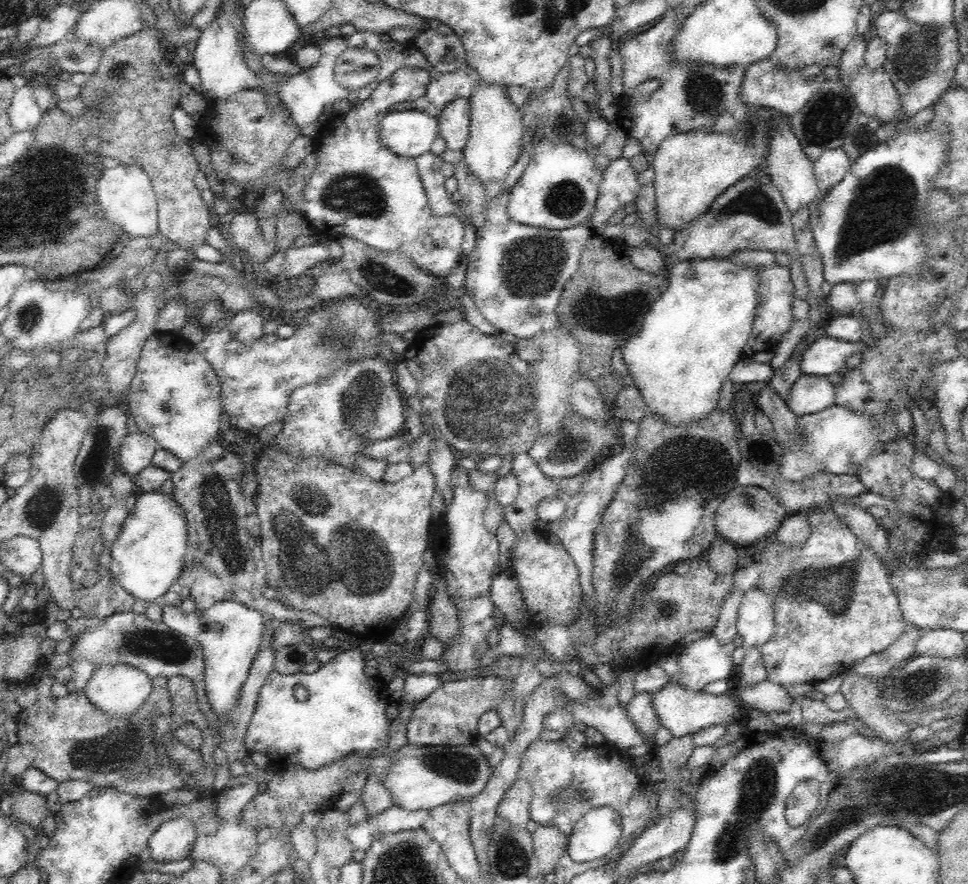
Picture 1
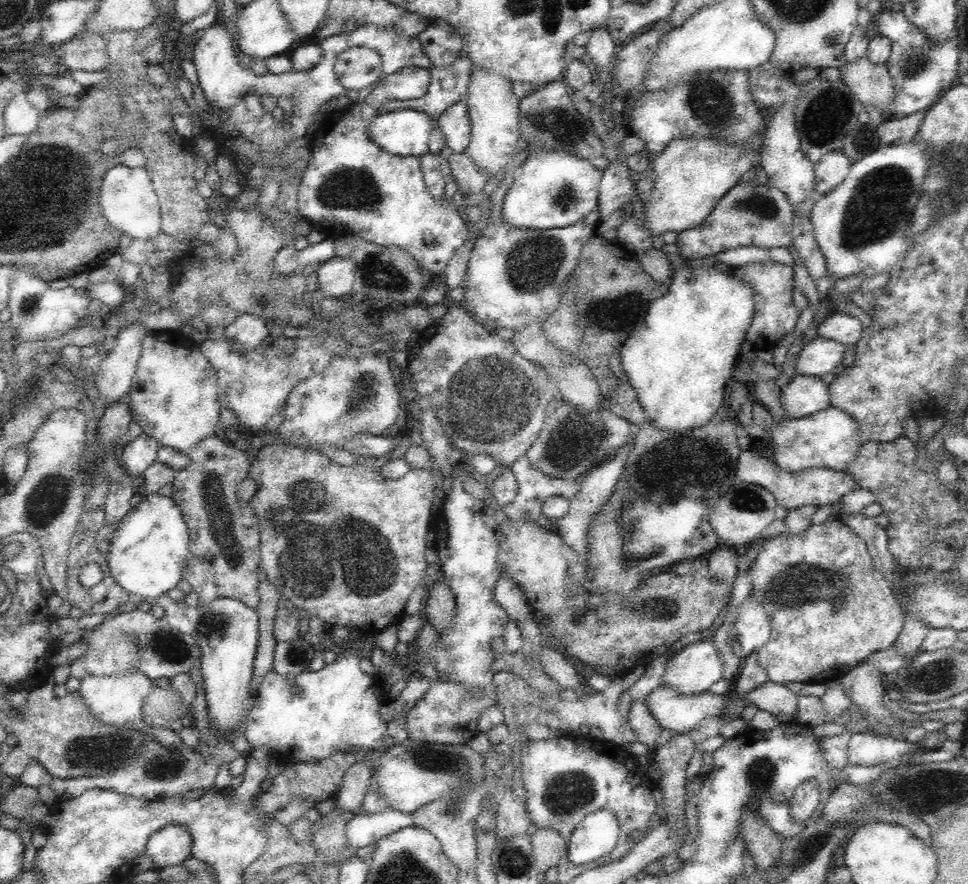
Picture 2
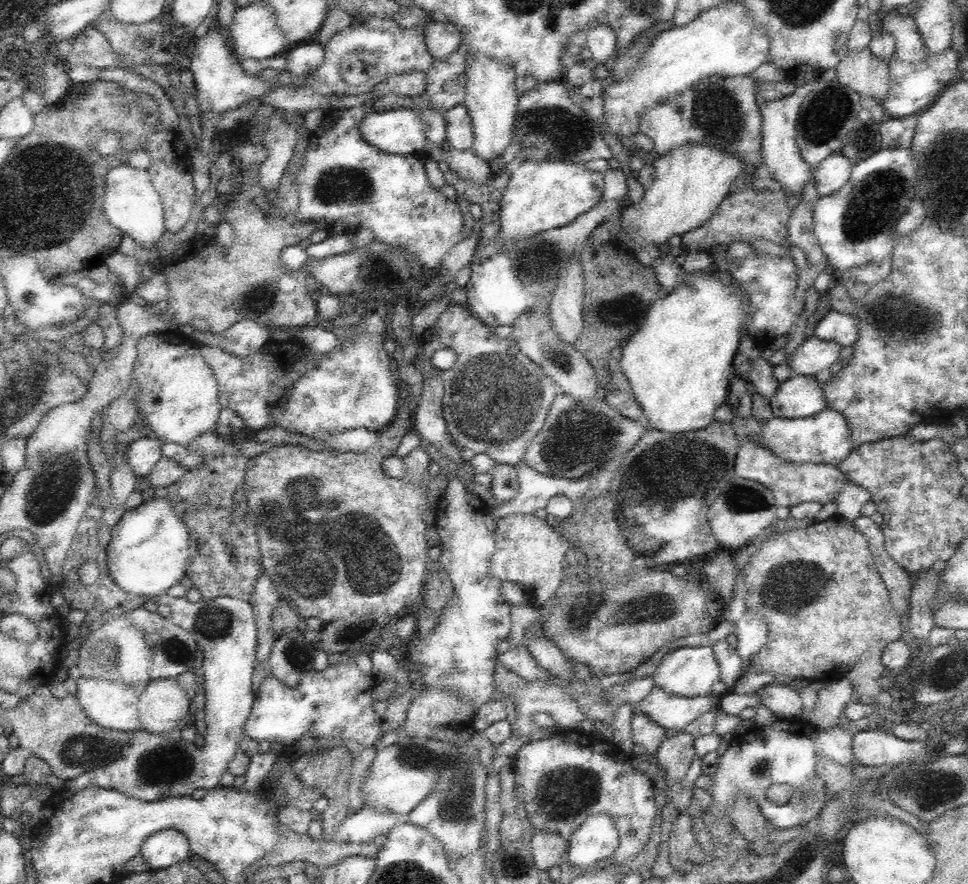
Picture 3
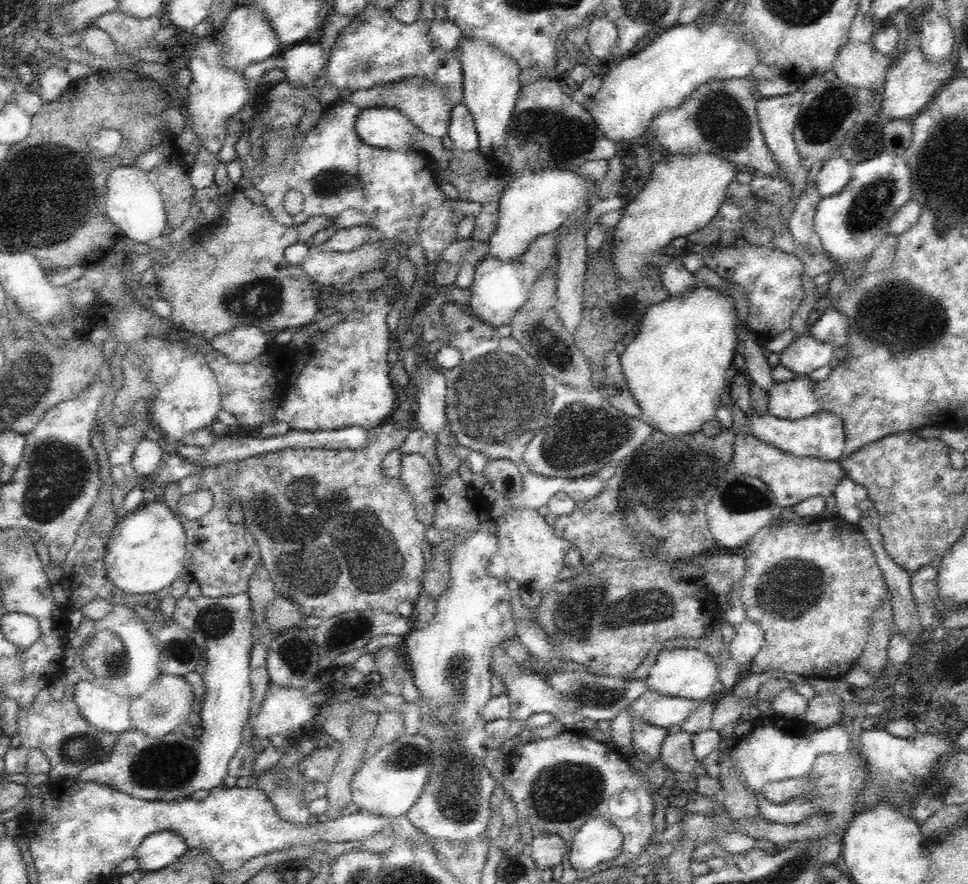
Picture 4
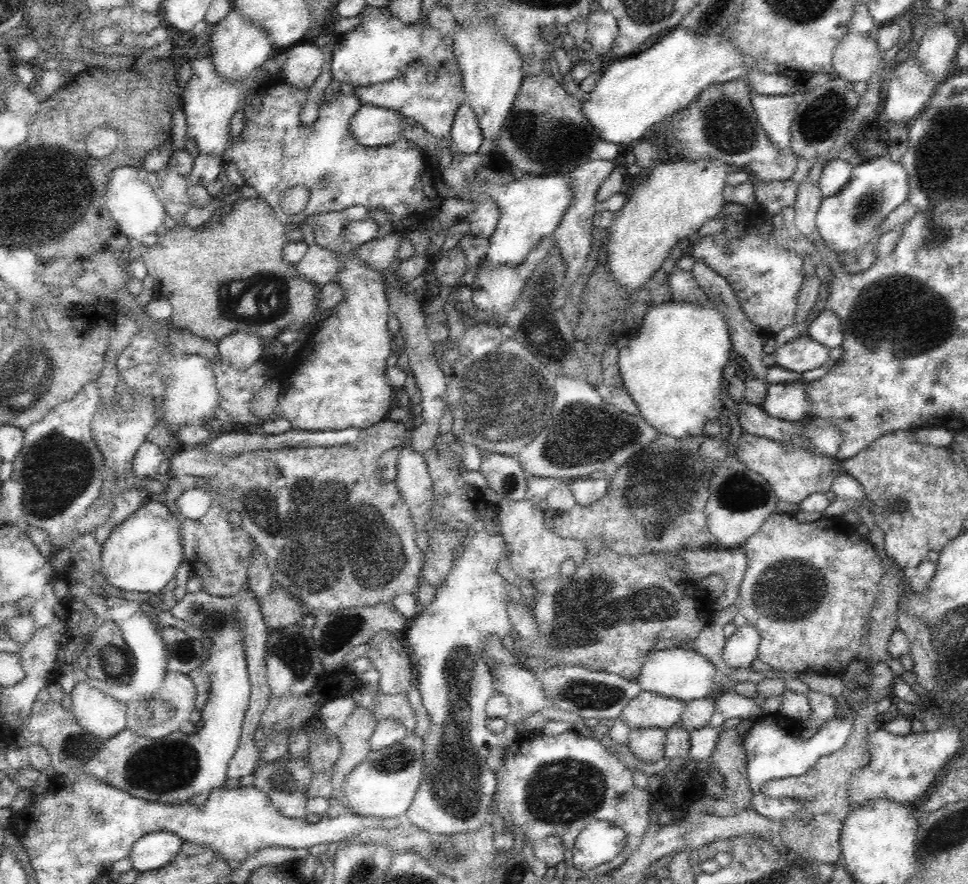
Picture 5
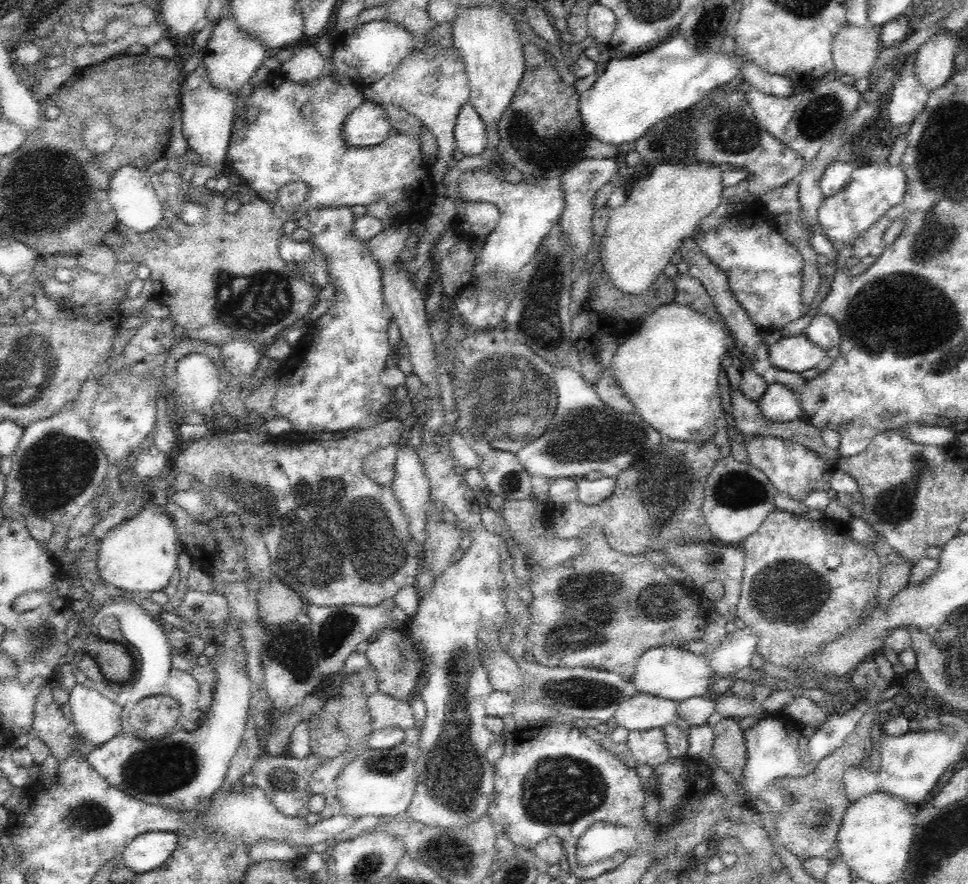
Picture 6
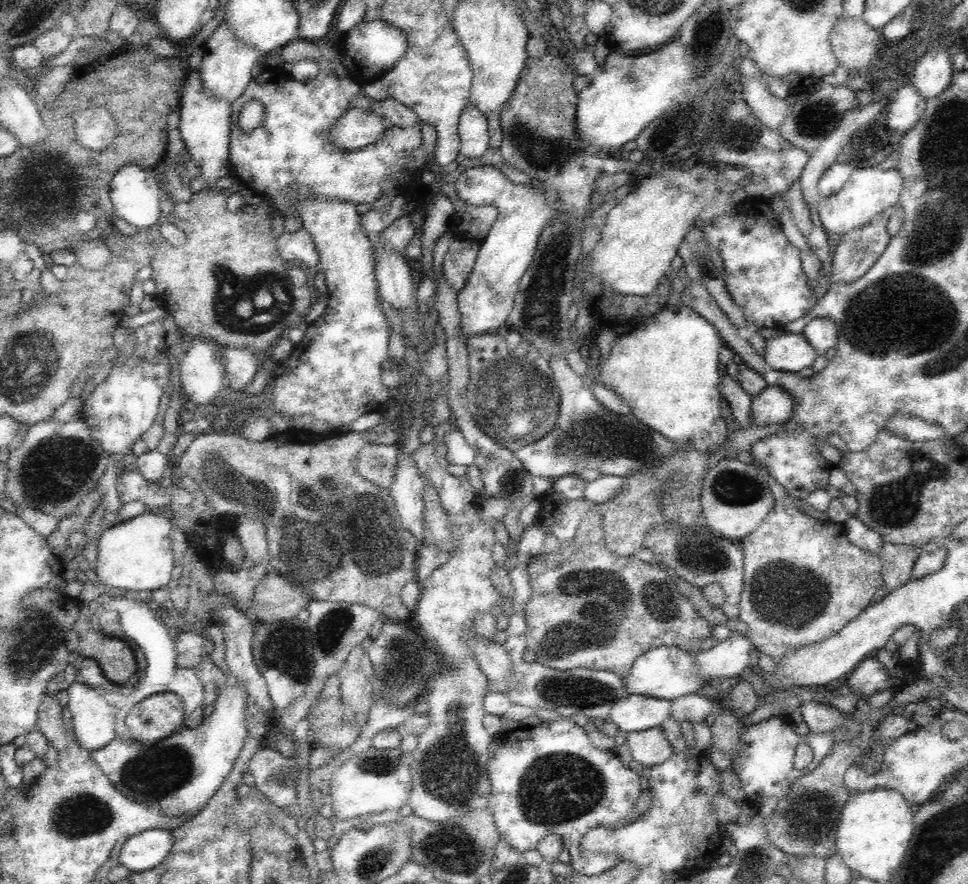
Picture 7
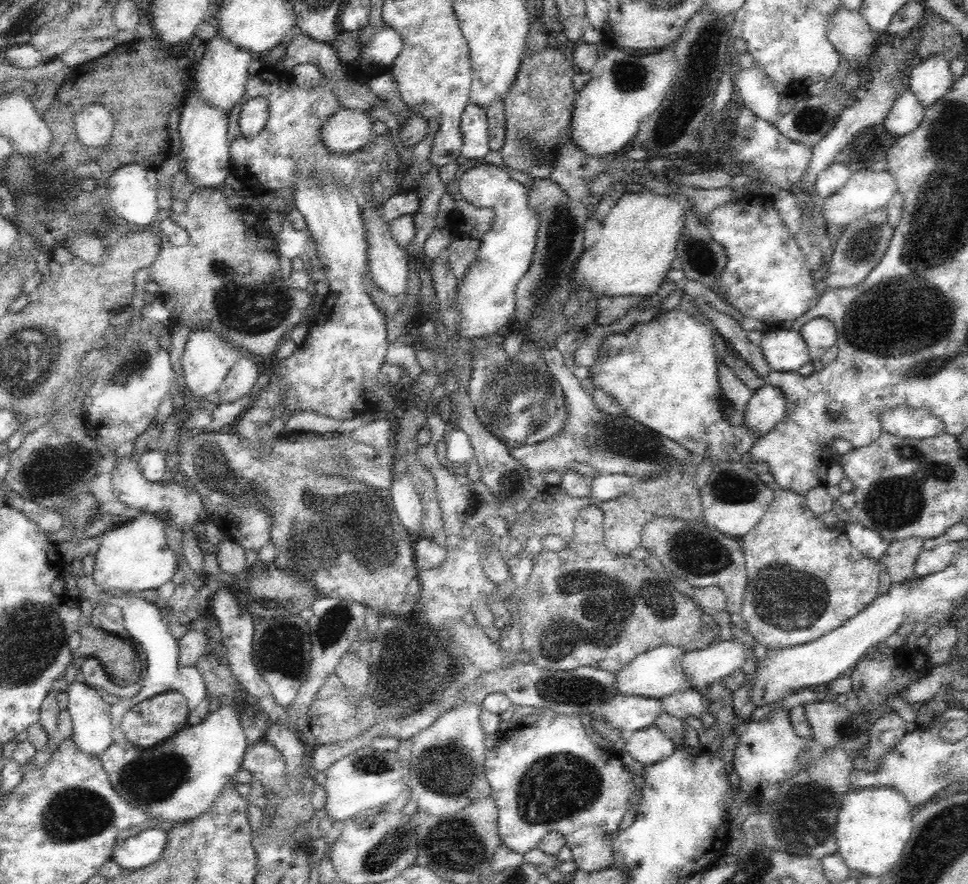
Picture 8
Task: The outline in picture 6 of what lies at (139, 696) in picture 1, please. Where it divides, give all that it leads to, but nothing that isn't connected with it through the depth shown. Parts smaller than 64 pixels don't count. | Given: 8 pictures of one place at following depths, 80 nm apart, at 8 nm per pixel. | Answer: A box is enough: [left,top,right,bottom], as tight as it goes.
[69,682,121,746]

